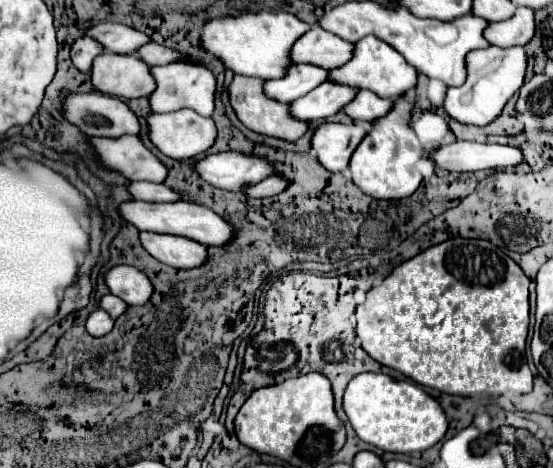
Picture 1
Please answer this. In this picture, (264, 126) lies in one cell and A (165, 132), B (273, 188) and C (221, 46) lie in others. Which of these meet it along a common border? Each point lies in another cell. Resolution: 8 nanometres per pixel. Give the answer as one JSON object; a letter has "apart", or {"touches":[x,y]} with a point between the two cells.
{"A":"apart","B":"apart","C":{"touches":[251,76]}}

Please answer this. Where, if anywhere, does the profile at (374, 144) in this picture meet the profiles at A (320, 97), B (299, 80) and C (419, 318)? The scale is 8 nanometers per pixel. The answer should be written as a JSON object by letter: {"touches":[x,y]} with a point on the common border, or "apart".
{"A":"apart","B":"apart","C":"apart"}

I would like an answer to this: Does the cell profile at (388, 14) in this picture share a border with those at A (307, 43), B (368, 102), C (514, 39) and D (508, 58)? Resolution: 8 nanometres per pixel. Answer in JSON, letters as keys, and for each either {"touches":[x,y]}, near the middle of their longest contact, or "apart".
{"A":{"touches":[335,33]},"B":"apart","C":{"touches":[483,34]},"D":{"touches":[466,66]}}

